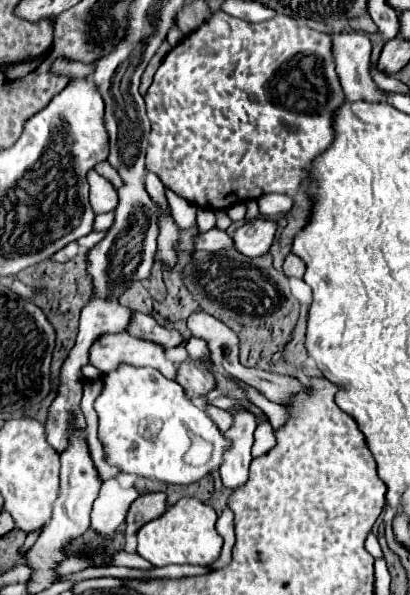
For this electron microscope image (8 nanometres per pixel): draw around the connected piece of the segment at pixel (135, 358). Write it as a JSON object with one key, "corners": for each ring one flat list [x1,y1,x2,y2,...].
{"corners":[[129,333,101,335,89,349,89,363,103,373,115,369,119,363,129,363,135,367,153,367,169,379,175,379,177,375,175,365,165,359,157,343,131,337]]}

